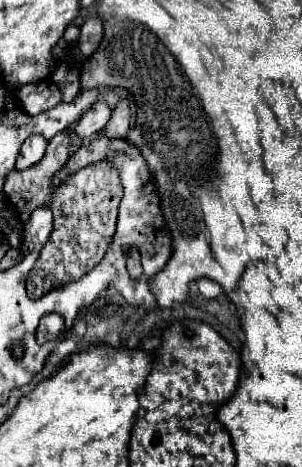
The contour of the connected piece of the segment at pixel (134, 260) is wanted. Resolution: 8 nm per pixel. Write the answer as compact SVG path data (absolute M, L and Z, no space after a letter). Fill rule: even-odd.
M129 247L127 249L127 251L128 251L127 269L128 269L129 273L132 274L132 276L134 276L134 278L138 278L138 274L140 274L140 272L143 272L142 266L140 264L140 256L137 253L133 254L133 251L131 251L129 253L129 249L133 249L133 247Z

